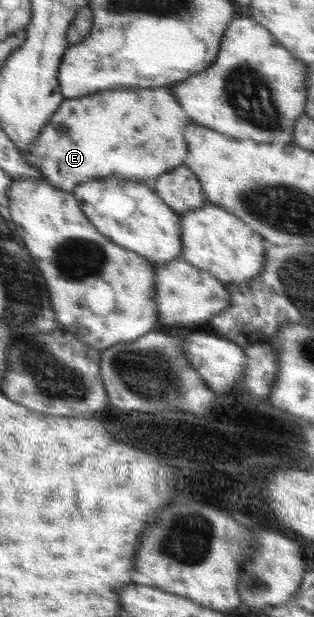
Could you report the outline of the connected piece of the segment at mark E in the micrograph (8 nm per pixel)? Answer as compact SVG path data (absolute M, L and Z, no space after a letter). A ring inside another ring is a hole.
M148 87L137 89L124 89L124 88L106 88L106 90L98 90L96 93L86 95L75 99L65 99L62 104L58 106L58 110L48 118L46 126L42 128L40 136L36 138L36 142L32 144L32 148L28 150L28 154L24 156L26 162L32 167L38 169L42 173L42 179L58 189L68 192L73 192L77 184L92 181L92 179L100 177L117 176L127 179L128 181L144 180L144 178L153 178L154 180L180 164L184 165L184 158L188 154L188 146L184 140L184 132L190 124L194 124L192 117L182 110L182 106L176 102L177 98L174 93L170 91L170 87Z

